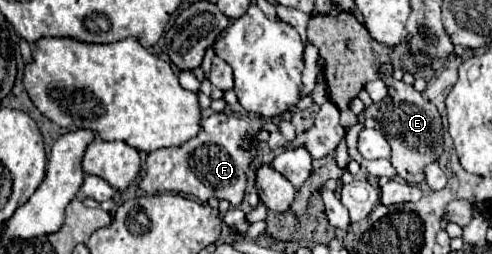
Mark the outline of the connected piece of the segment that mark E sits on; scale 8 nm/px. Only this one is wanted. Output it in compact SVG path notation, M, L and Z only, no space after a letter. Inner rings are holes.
M389 80L391 86L397 88L395 96L389 96L379 104L377 112L377 122L379 130L391 144L391 164L397 170L397 174L407 180L409 184L421 184L425 180L425 166L435 162L441 152L443 152L443 124L441 124L441 114L437 108L421 94L417 92L411 84L399 82L399 80Z

